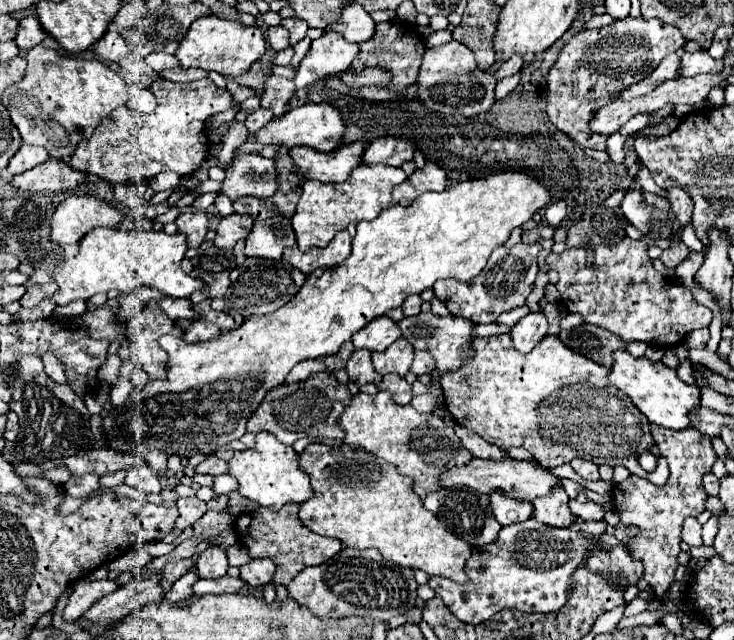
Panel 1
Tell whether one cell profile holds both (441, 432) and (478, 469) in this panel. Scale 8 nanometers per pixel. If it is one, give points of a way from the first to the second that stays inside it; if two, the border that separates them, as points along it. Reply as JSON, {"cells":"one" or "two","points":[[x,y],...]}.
{"cells":"two","points":[[443,487],[441,485],[441,477],[448,470],[457,465],[469,464],[474,457]]}

